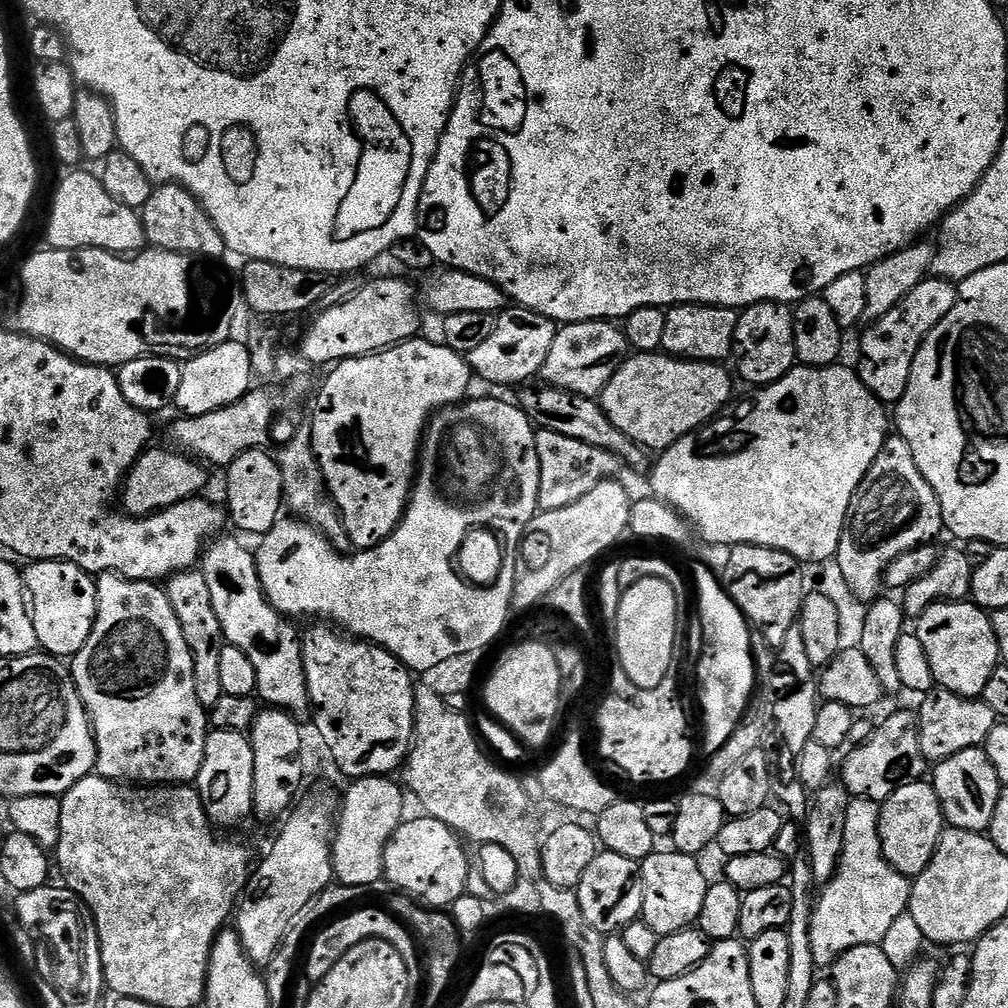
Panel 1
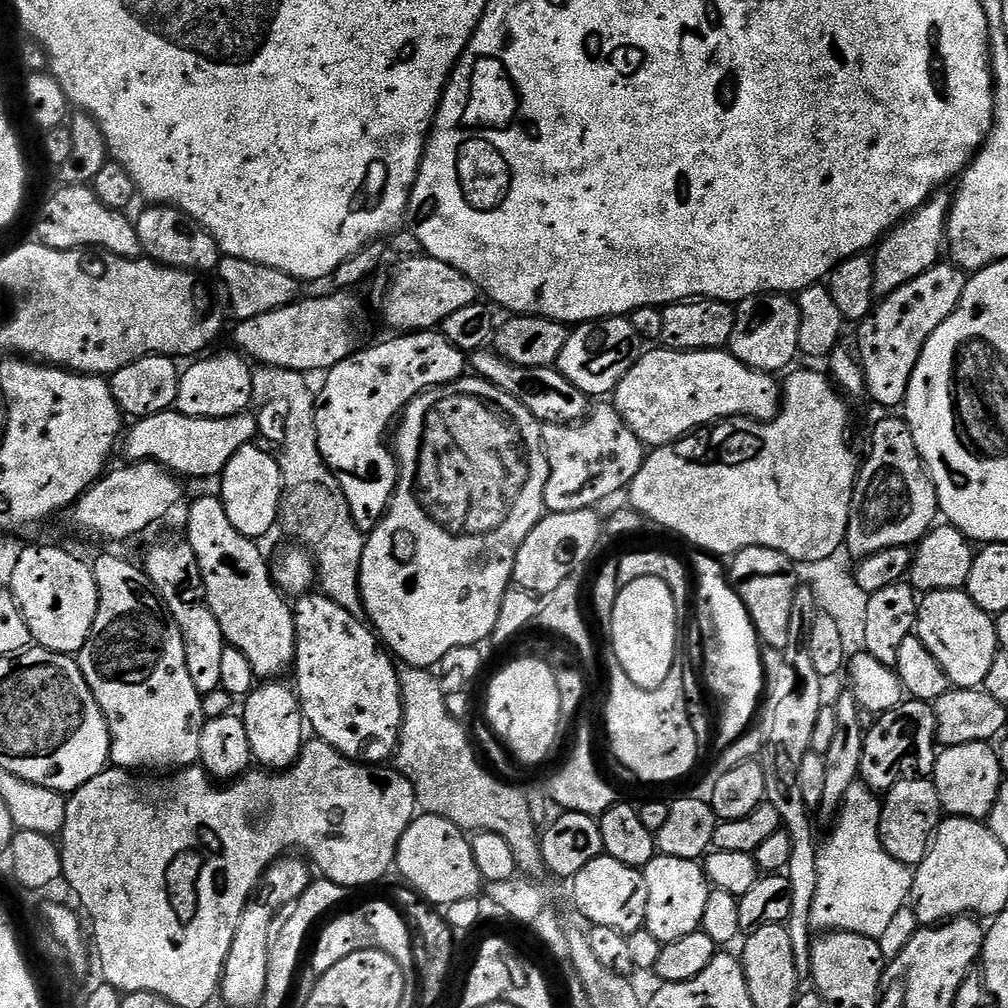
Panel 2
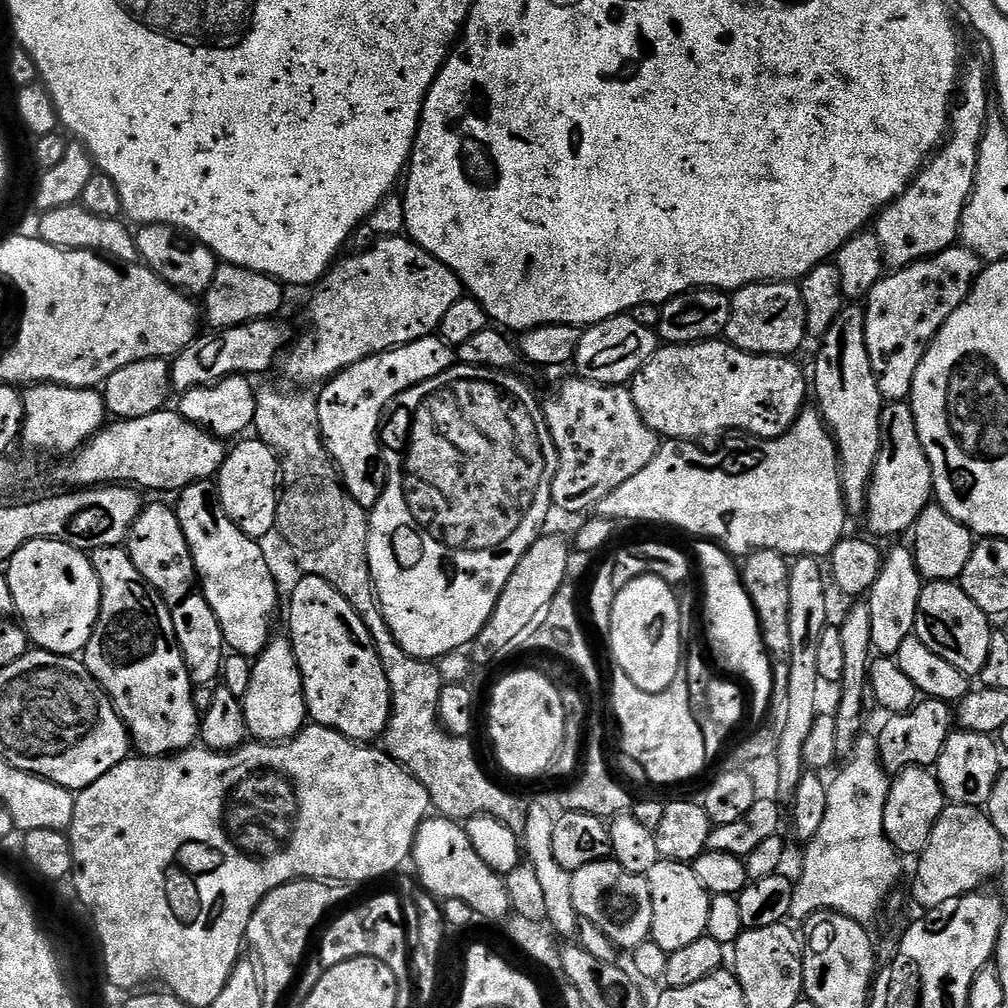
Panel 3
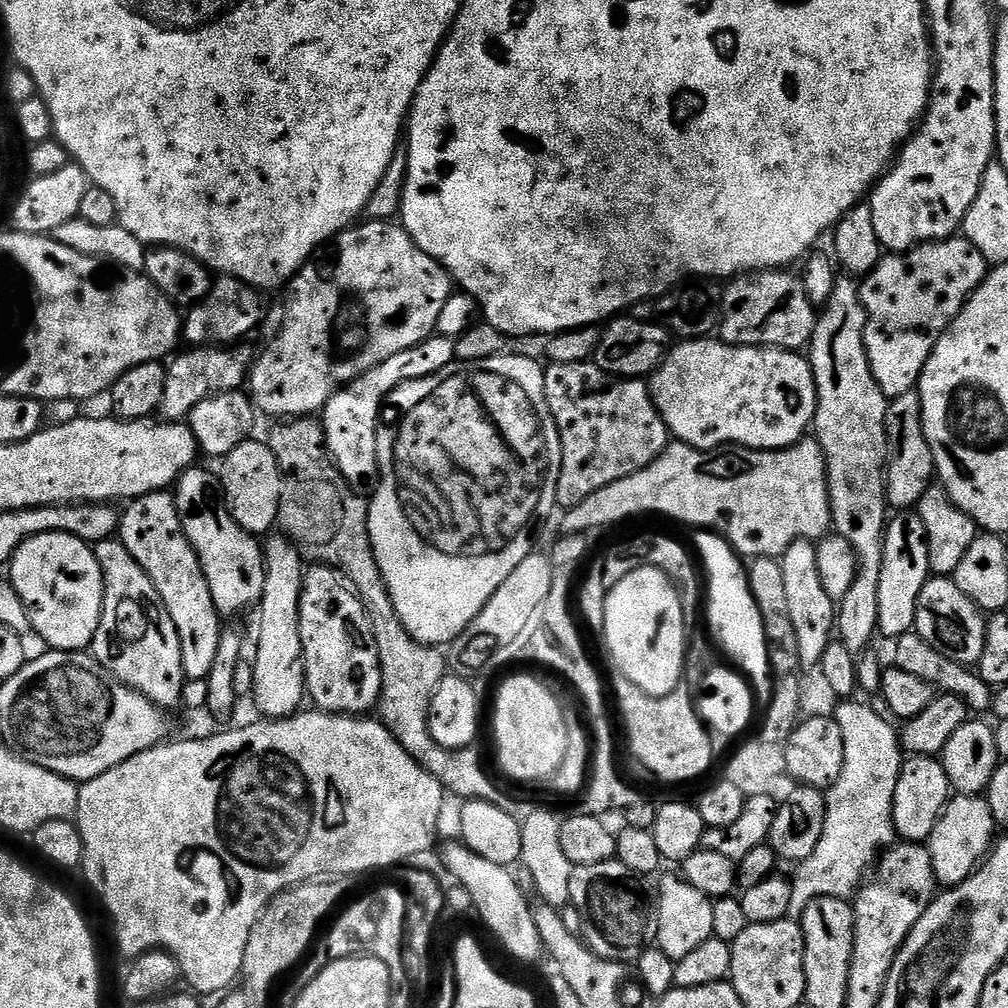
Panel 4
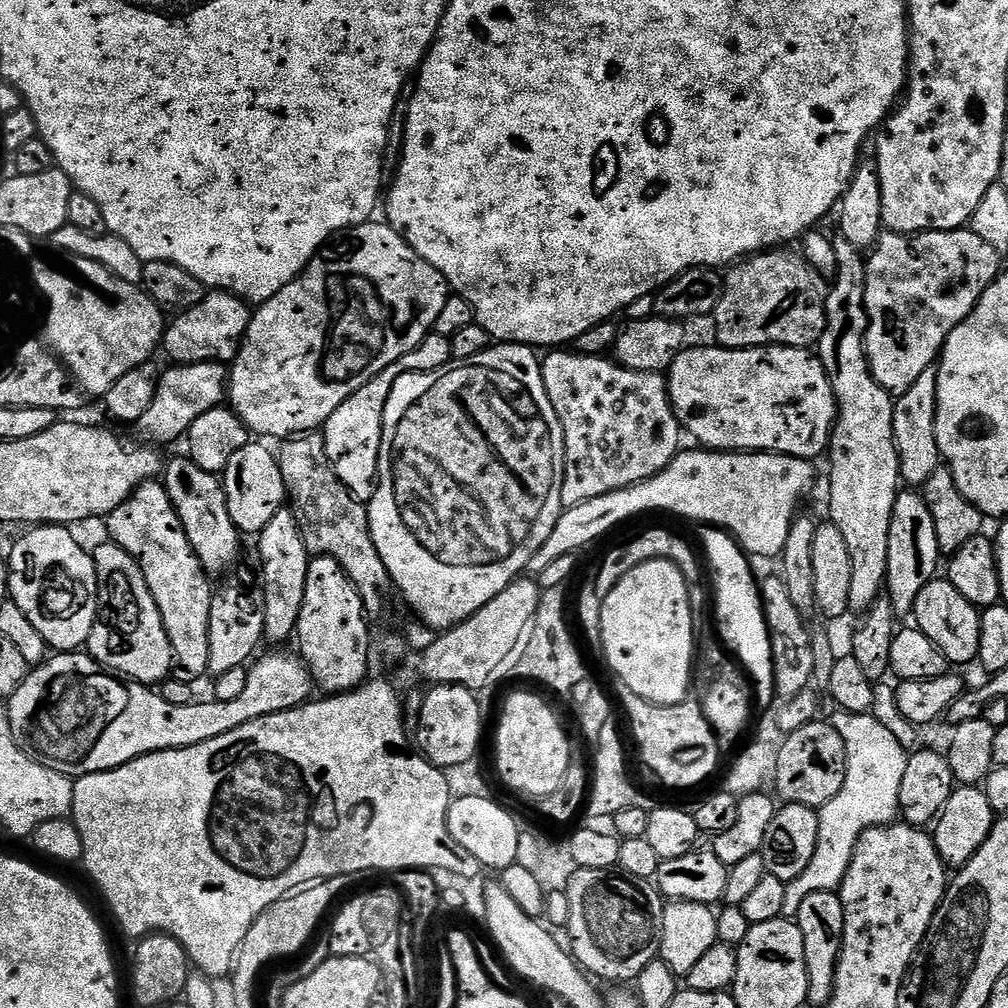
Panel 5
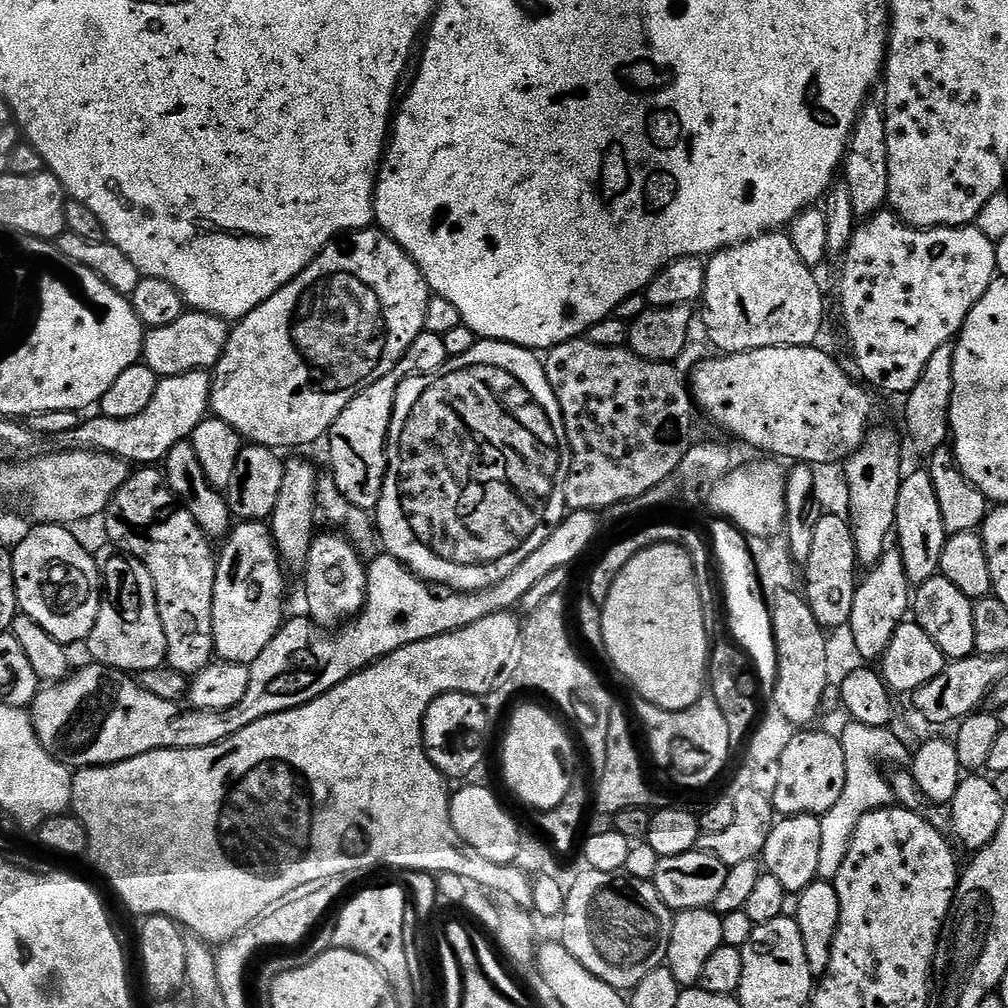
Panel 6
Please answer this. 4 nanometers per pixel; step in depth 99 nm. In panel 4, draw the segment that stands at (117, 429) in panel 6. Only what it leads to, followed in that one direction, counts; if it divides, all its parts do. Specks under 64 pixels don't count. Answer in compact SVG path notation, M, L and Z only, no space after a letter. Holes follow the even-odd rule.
M196 346L188 350L192 352L181 351L171 361L173 364L167 365L166 386L160 399L159 415L168 422L184 422L198 402L220 396L223 392L243 389L250 375L254 352L253 349L251 352L248 348L236 347L240 346Z

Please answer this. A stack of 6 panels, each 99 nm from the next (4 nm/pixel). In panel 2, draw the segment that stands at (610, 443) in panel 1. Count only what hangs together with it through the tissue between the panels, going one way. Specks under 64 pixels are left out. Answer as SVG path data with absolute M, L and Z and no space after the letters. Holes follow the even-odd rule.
M476 350L471 353L470 368L477 377L494 386L498 390L506 390L534 414L541 425L546 424L575 424L584 419L590 411L590 398L578 386L574 386L555 367L518 368L510 361L502 358L494 350Z

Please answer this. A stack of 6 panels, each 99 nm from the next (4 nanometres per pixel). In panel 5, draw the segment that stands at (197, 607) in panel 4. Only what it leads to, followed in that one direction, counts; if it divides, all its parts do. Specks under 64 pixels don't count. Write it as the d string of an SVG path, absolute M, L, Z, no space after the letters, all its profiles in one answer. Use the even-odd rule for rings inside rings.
M149 482L138 488L118 510L106 517L111 543L117 544L138 562L154 594L154 602L162 614L162 626L170 638L173 665L171 679L195 685L196 680L209 675L210 666L210 606L214 595L209 573L204 571L194 554L170 502L163 483Z

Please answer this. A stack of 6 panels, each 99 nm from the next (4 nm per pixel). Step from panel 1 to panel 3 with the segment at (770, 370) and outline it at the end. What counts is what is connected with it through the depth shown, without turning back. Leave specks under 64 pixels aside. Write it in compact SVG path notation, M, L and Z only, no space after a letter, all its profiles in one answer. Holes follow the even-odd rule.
M773 282L770 284L751 284L731 293L728 309L728 325L724 327L723 339L734 348L752 352L755 356L791 357L806 341L806 310L799 287L792 282Z

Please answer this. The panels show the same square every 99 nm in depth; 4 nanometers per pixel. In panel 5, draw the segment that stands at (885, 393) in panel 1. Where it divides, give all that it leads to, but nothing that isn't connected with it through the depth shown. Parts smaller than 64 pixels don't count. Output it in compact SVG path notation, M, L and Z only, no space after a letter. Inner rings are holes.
M970 230L921 232L914 236L903 236L897 232L885 231L881 235L880 239L876 241L876 247L871 249L864 265L864 273L866 274L864 309L868 315L868 328L864 331L864 352L868 355L868 365L878 382L878 386L882 386L887 392L892 393L893 397L901 396L906 394L906 390L910 390L910 386L914 386L914 382L918 382L918 377L922 374L922 370L933 367L937 363L950 333L971 314L985 290L991 286L997 276L1001 275L1000 260L1002 260L1001 253L996 252L994 246L990 246L990 242L985 242L983 238L978 238L978 234L974 234Z

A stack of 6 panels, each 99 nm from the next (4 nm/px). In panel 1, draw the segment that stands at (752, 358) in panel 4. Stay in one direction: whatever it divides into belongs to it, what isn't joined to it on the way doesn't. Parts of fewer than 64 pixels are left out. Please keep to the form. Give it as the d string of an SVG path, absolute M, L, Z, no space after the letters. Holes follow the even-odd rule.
M659 351L632 354L616 371L614 378L610 378L598 397L598 403L606 418L610 418L626 438L659 454L686 434L703 428L733 399L733 377L730 372L728 377L724 367L720 362L685 360Z

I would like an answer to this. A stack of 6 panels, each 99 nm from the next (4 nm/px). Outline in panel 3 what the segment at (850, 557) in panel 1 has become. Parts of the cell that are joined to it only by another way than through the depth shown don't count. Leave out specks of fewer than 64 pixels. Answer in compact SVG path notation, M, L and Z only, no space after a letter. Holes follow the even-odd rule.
M908 402L885 403L880 415L880 449L876 465L872 471L872 481L868 484L868 507L866 521L868 528L876 536L896 536L915 525L916 520L933 503L932 467L926 458L926 450L922 450L922 442L918 438L918 426L912 413L912 405Z

